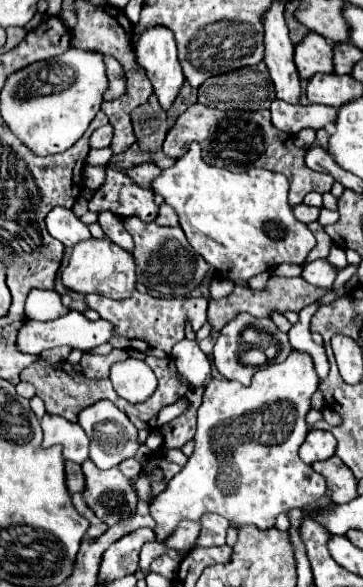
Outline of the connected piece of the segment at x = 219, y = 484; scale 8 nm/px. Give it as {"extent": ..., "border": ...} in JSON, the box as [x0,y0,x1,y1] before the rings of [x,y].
{"extent":[151,352,333,542],"border":[[[291,352],[285,362],[259,368],[253,376],[251,386],[243,386],[235,380],[211,378],[205,386],[203,404],[197,412],[197,432],[193,438],[195,450],[183,470],[167,484],[167,490],[151,502],[151,516],[155,516],[157,520],[157,540],[163,542],[181,520],[189,518],[199,522],[201,516],[207,512],[215,512],[229,520],[253,524],[259,530],[267,530],[275,526],[277,514],[291,508],[303,508],[315,500],[319,502],[315,502],[315,506],[307,506],[307,512],[329,508],[333,502],[331,492],[325,494],[327,486],[323,482],[323,476],[317,474],[311,466],[303,464],[297,456],[297,450],[307,436],[305,414],[311,408],[311,396],[317,390],[317,382],[319,378],[313,362],[303,352]]]}

